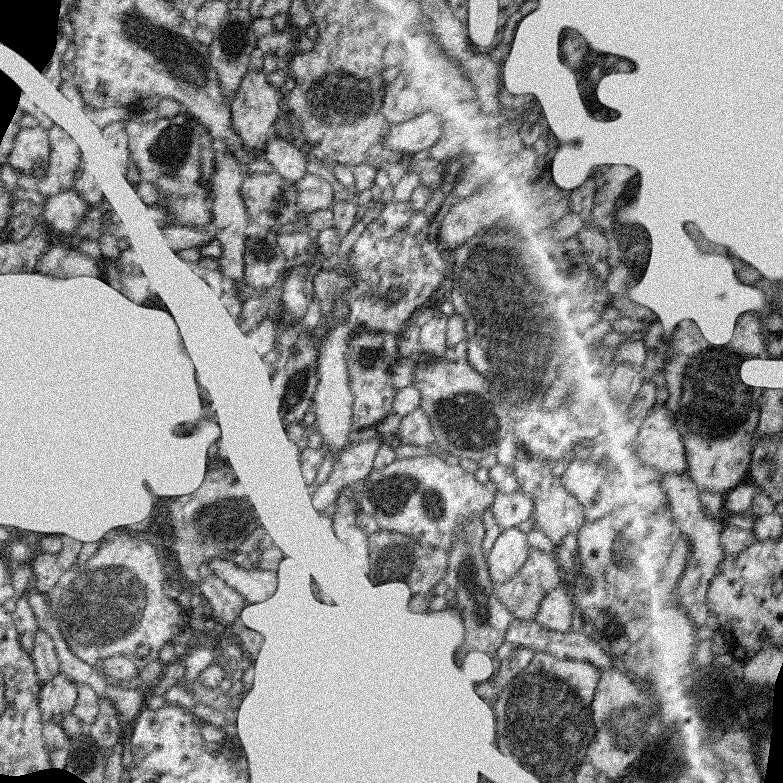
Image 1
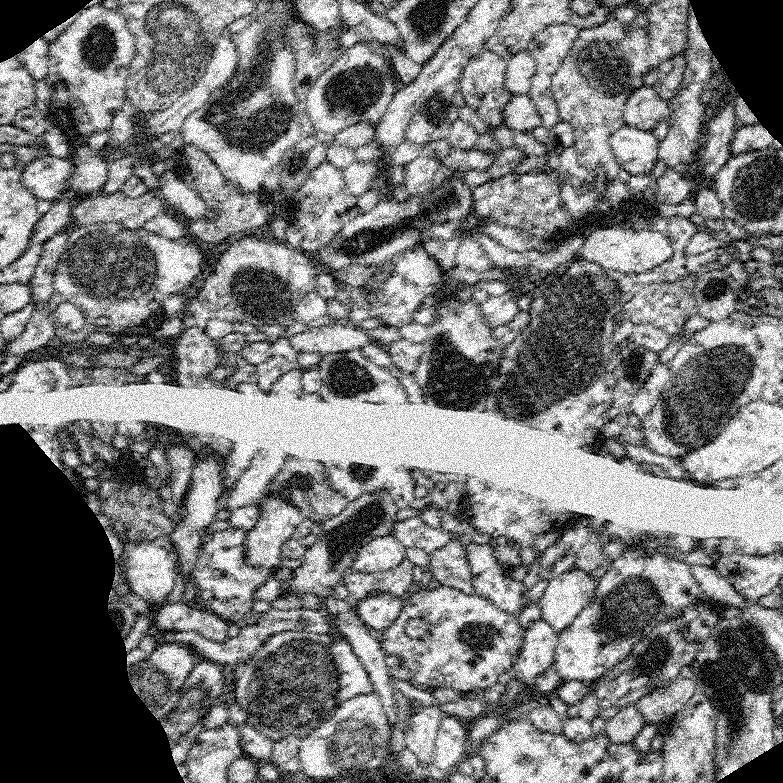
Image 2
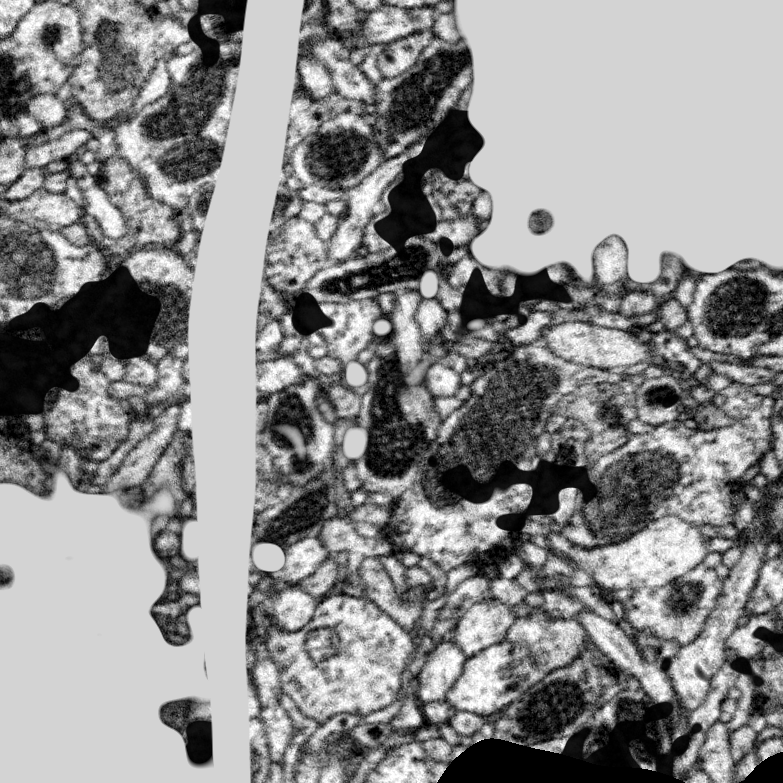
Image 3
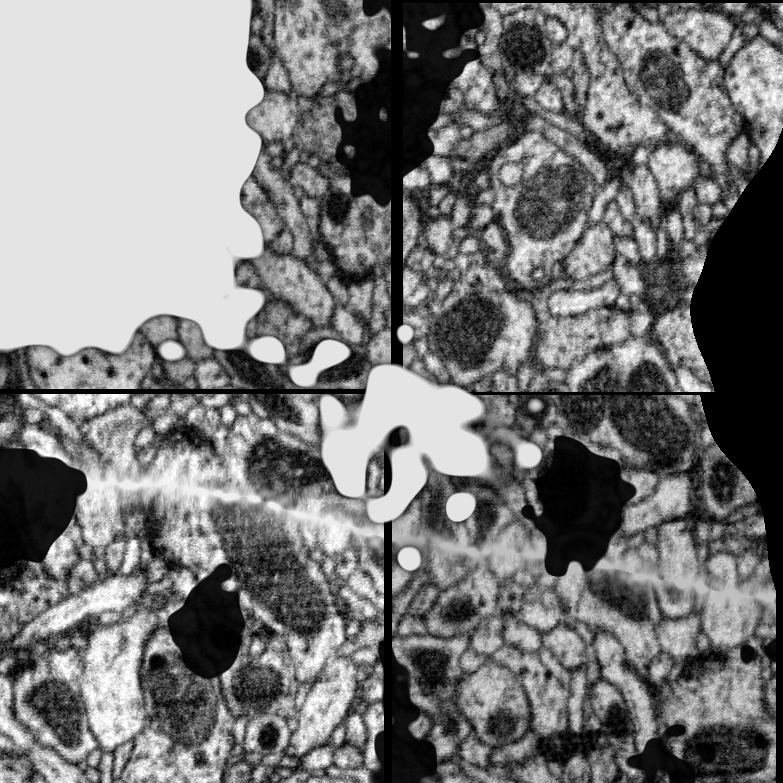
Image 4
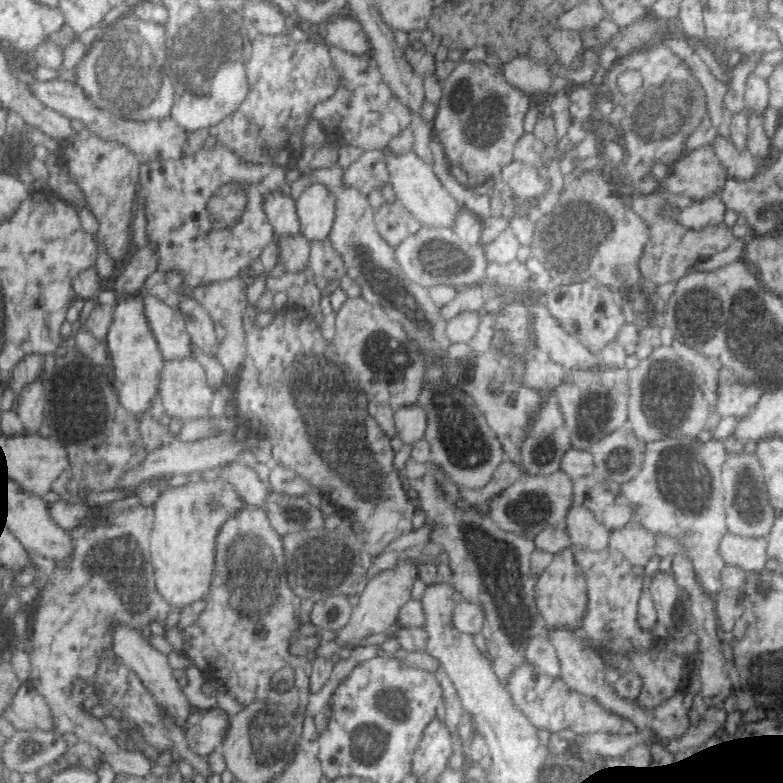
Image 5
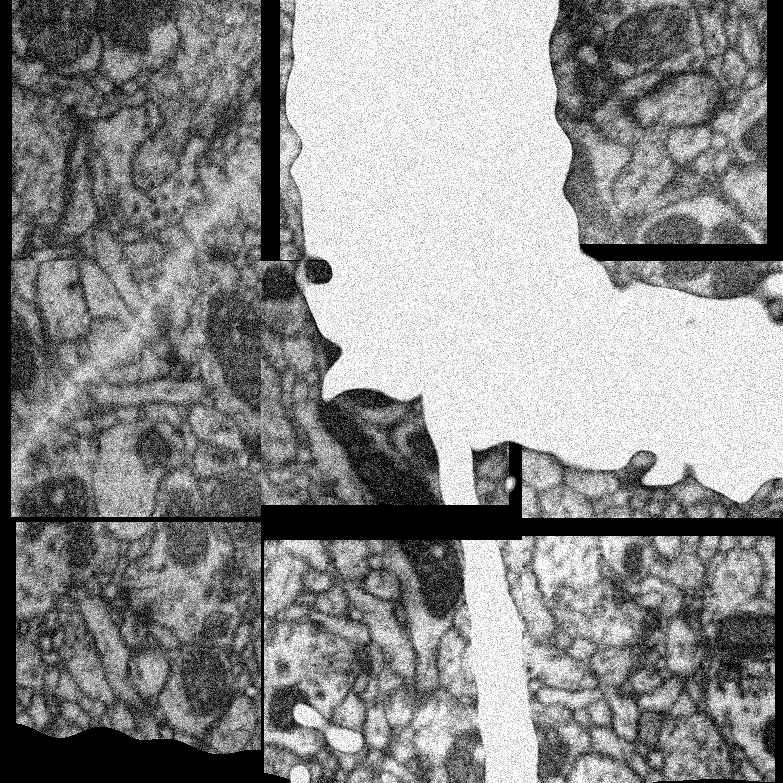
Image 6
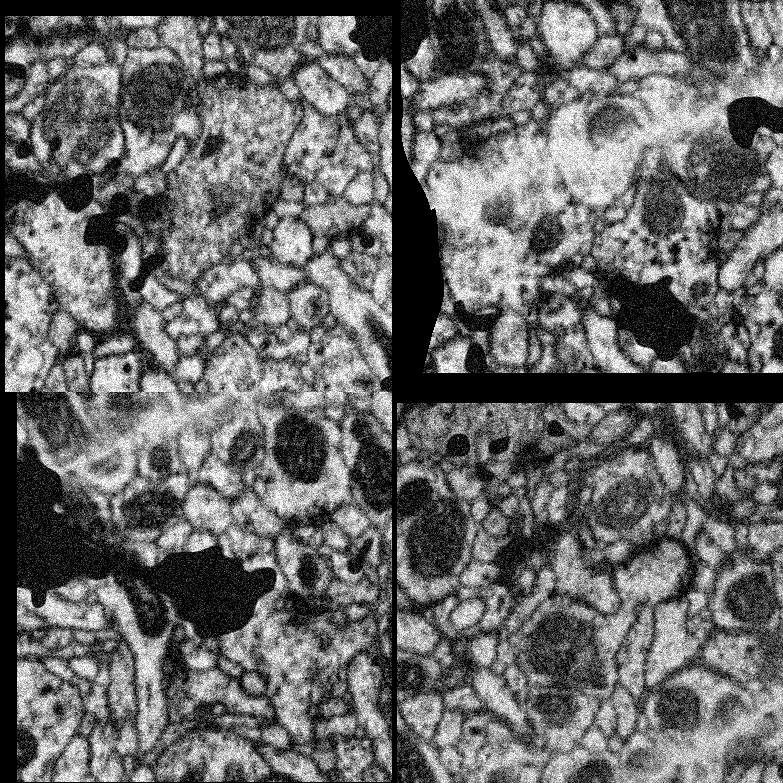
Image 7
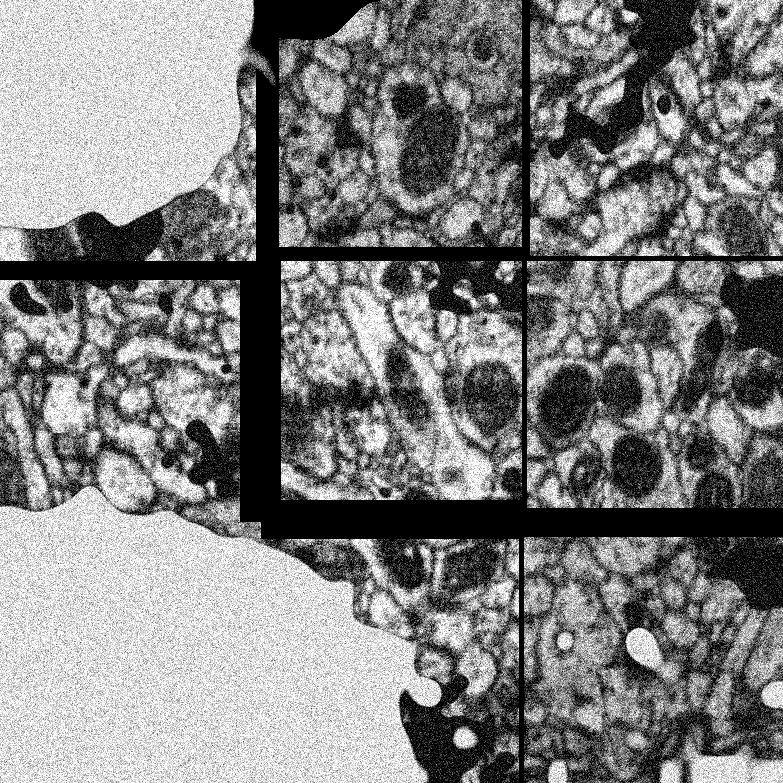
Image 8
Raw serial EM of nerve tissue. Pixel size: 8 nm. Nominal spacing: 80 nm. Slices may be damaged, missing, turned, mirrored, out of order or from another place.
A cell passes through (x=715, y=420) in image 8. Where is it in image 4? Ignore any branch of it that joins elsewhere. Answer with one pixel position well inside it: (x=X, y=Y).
(x=678, y=559)

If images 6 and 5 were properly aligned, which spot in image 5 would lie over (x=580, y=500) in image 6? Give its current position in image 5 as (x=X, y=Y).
(x=622, y=560)

